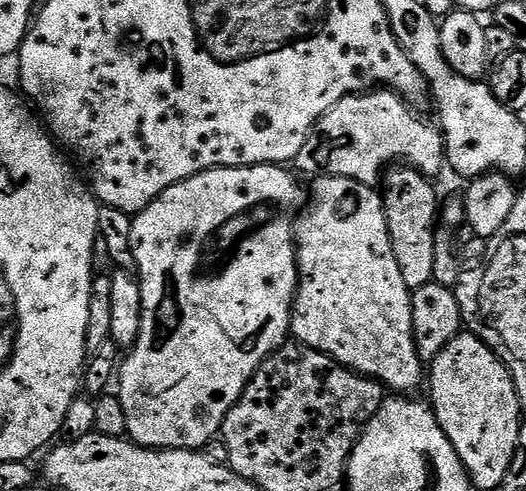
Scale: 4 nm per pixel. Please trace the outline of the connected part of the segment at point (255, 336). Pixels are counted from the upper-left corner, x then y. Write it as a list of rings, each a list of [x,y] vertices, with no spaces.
[[[254,164],[248,168],[210,168],[196,176],[185,178],[161,193],[145,210],[134,213],[131,225],[131,249],[141,290],[140,334],[117,368],[117,395],[124,407],[126,435],[145,448],[206,449],[208,442],[220,435],[229,410],[241,398],[245,386],[255,371],[278,348],[288,343],[291,336],[291,309],[295,307],[295,294],[299,290],[299,263],[295,257],[295,222],[303,208],[300,177],[294,171],[286,172],[278,164]]]

